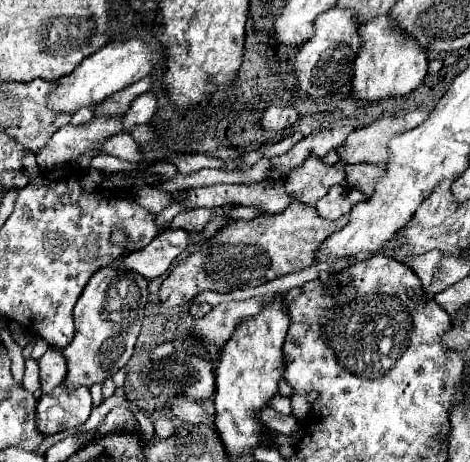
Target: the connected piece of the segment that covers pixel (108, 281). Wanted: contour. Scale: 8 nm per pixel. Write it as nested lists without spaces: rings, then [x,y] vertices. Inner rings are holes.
[[[119,259],[113,261],[113,265],[99,269],[91,277],[73,309],[75,337],[63,349],[67,361],[65,385],[71,389],[91,387],[95,383],[103,383],[107,377],[115,375],[127,365],[139,337],[145,303],[147,279],[139,273],[119,269]]]

